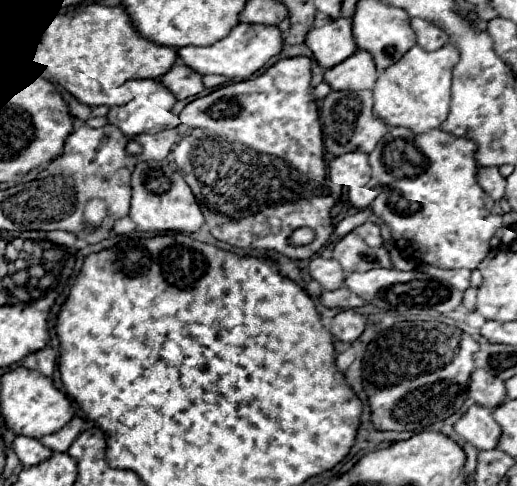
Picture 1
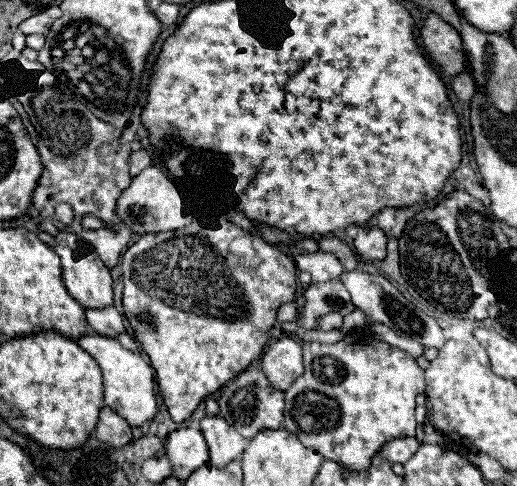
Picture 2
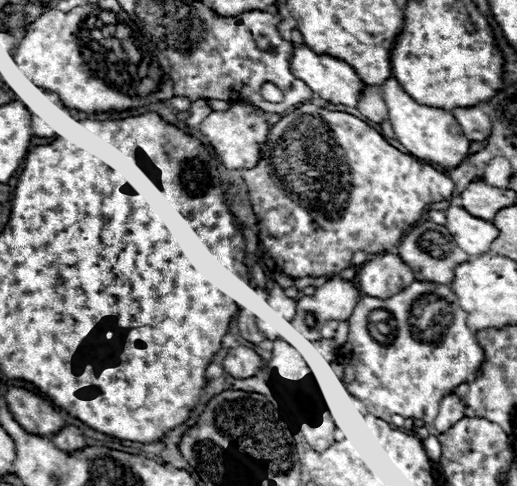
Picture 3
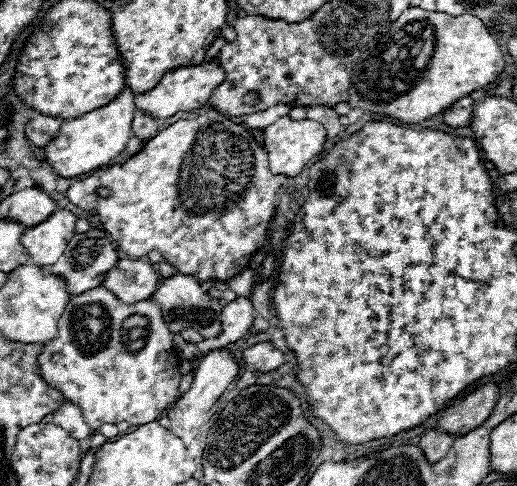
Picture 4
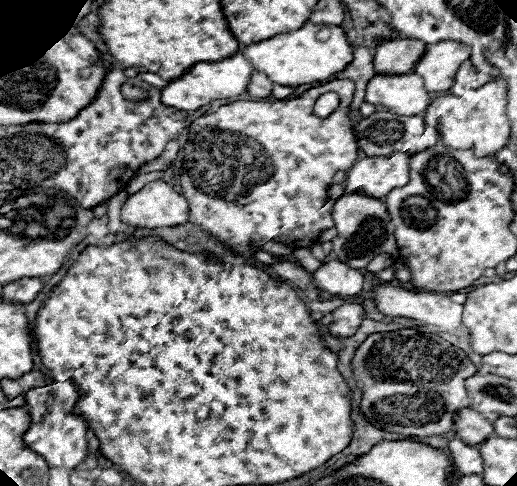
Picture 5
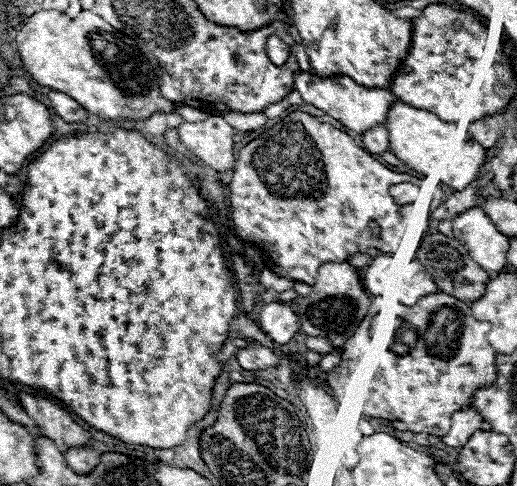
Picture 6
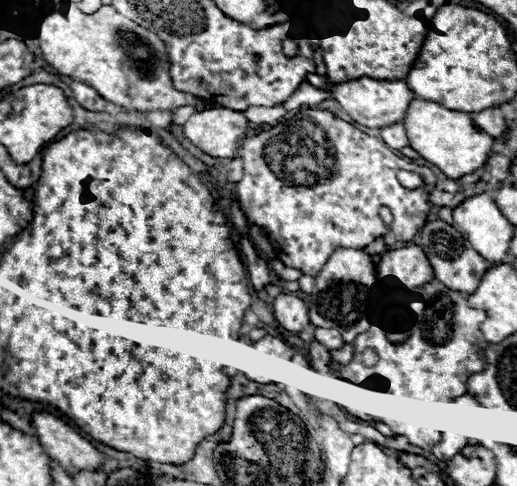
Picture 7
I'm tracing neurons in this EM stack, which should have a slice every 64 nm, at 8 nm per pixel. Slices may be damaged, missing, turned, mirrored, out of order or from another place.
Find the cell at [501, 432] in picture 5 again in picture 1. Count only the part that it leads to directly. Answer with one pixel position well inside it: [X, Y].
[516, 387]

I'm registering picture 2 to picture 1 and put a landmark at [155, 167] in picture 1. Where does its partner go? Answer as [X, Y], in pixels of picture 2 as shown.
[122, 225]

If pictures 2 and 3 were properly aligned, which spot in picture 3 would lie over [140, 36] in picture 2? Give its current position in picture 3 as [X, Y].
[76, 92]

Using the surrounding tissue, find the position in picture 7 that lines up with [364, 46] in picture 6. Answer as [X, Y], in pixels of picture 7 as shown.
[376, 41]

